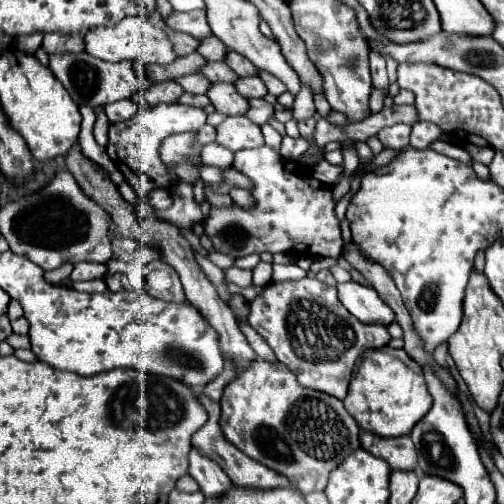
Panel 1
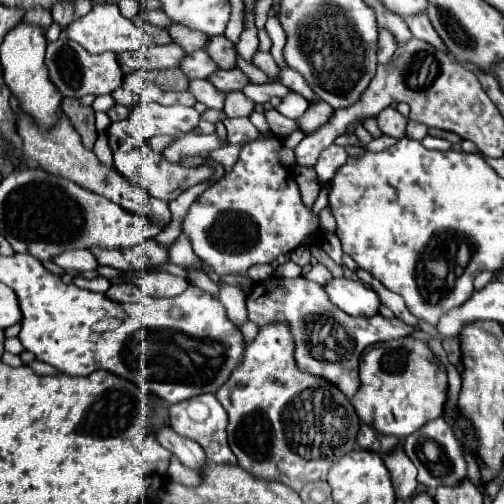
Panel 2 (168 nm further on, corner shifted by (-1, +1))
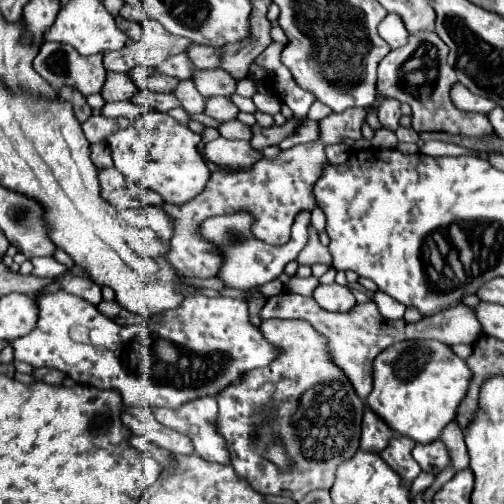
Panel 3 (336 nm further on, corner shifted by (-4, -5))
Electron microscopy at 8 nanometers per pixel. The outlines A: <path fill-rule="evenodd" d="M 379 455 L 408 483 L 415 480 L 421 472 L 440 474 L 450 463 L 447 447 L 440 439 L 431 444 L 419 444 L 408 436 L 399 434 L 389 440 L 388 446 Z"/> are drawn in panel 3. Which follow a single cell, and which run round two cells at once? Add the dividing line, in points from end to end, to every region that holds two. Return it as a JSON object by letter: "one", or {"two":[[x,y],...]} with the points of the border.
{"A":{"two":[[416,443],[411,453],[413,459],[423,471]]}}

